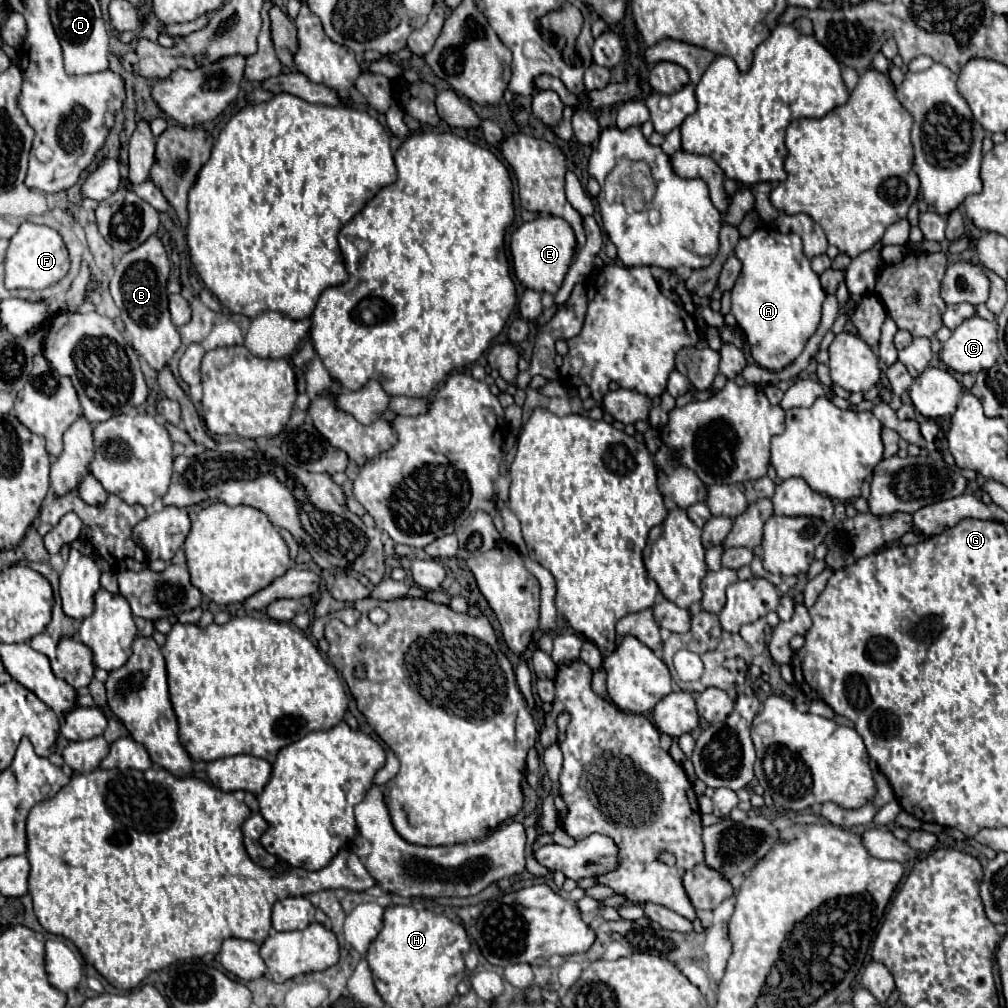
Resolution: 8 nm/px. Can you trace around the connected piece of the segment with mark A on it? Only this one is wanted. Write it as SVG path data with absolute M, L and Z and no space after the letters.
M757 228L751 236L739 240L735 256L741 260L743 270L731 290L731 314L745 332L753 360L767 370L781 372L815 334L821 322L825 290L811 270L797 234Z

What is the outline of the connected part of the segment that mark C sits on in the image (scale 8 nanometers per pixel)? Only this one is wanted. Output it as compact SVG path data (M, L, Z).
M979 316L967 318L957 326L951 338L943 344L939 352L945 366L959 374L981 372L993 366L999 358L997 348L997 324L987 322Z

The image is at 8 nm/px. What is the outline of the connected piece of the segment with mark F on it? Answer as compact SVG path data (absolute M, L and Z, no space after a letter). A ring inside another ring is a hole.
M23 222L19 226L19 232L9 240L5 256L5 286L9 290L15 288L41 290L59 282L67 272L69 272L69 256L61 236L49 226Z

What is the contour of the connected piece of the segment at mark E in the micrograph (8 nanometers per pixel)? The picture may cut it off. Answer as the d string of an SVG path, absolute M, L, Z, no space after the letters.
M539 216L531 222L521 224L511 234L509 244L511 256L513 256L513 270L517 280L531 290L543 292L549 290L549 294L555 294L573 262L575 256L575 234L567 220L559 216Z

